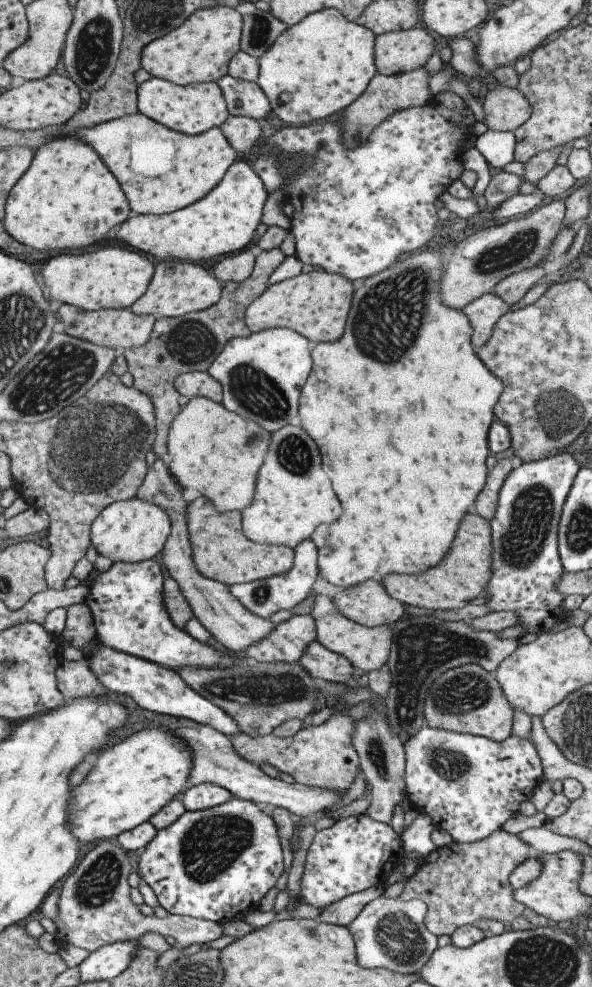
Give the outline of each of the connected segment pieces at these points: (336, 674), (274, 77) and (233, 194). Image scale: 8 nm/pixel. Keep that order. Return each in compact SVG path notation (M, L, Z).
M311 641L299 656L297 664L314 679L325 683L345 683L351 678L352 664L340 654Z
M334 8L305 14L298 23L281 32L273 44L258 58L256 83L267 98L271 112L285 124L301 127L313 120L333 118L331 114L347 108L349 102L357 98L375 76L373 43L374 34L371 30L358 25L355 21L348 21Z
M233 161L233 164L230 164L225 171L223 178L202 199L183 207L183 210L171 212L171 214L133 214L117 225L115 238L119 242L125 242L127 246L131 246L135 250L141 250L145 256L151 254L153 258L159 258L162 261L173 259L194 263L213 260L213 258L223 256L223 254L239 252L253 240L253 234L255 234L257 224L260 223L262 206L267 196L262 180L255 174L252 167L243 161Z

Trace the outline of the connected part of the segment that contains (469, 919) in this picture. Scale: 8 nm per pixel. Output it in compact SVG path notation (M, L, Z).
M503 829L474 843L453 841L447 847L435 847L424 856L416 872L403 884L399 897L402 901L419 899L425 903L423 924L436 937L450 935L457 927L472 925L478 920L509 922L525 907L513 898L508 876L517 865L535 854L535 849Z

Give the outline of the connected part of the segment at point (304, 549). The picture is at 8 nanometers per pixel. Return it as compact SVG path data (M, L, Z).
M301 540L292 548L292 551L294 554L292 565L287 572L248 583L229 585L230 595L249 612L265 619L273 612L289 609L301 602L307 595L313 594L311 586L318 574L318 564L315 564L315 546L311 540Z

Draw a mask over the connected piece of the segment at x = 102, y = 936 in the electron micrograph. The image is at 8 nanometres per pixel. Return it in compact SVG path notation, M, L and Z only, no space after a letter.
M107 839L99 841L79 860L73 872L60 884L62 888L57 902L57 916L52 919L56 930L53 935L58 950L71 945L90 953L115 941L133 941L144 933L157 933L159 936L171 936L175 939L175 943L170 945L170 950L162 952L155 960L155 968L164 970L179 958L177 955L181 948L193 943L206 943L222 936L222 924L213 920L177 915L159 918L154 914L141 914L138 906L129 899L130 887L126 878L130 868L126 851L114 846Z

